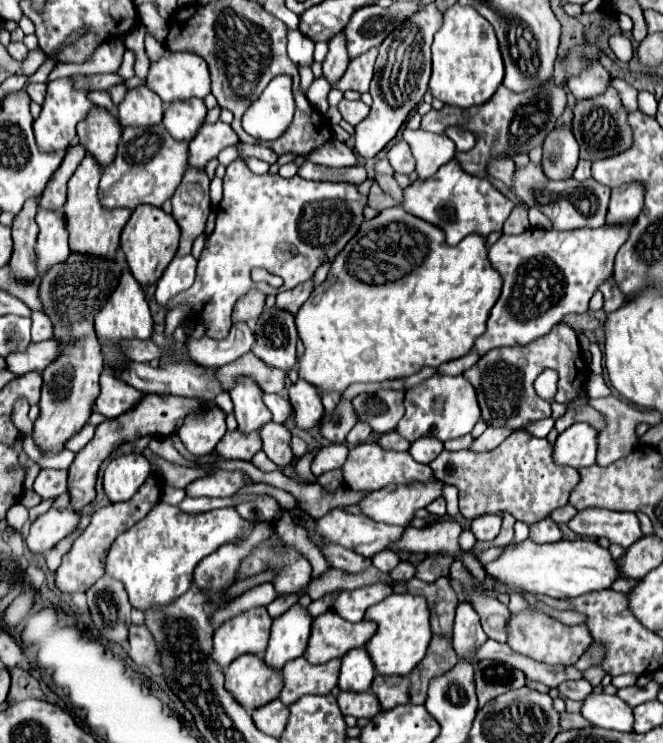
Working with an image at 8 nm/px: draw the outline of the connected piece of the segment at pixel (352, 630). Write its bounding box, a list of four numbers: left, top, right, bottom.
[304,611,378,663]

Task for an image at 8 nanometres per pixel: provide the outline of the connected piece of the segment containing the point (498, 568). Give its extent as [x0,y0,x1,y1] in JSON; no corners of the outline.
[484,539,618,599]

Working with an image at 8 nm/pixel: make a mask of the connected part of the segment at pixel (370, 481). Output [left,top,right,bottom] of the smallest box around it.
[342,443,434,491]

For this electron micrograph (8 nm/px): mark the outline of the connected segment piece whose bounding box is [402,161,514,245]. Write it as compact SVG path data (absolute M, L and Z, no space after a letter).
M450 161L442 165L434 177L426 181L416 179L408 189L404 189L402 207L408 213L440 227L446 235L448 245L458 245L466 235L472 233L488 237L492 231L502 231L502 225L514 209L514 203L496 187L492 187L488 179L476 179L460 171L460 165L456 165L456 161Z

